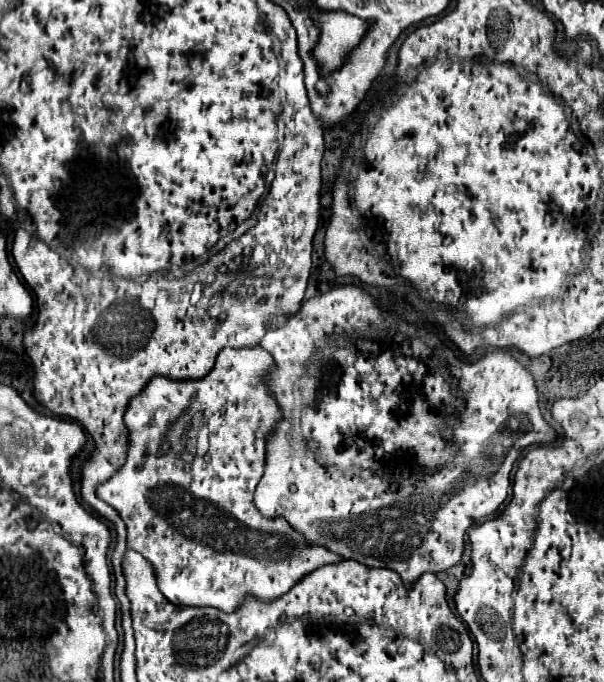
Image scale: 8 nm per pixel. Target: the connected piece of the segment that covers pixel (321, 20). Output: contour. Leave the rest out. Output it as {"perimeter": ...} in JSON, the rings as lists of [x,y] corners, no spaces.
{"perimeter":[[[311,7],[311,19],[315,21],[315,25],[319,27],[319,41],[315,45],[315,59],[317,59],[317,65],[319,65],[319,73],[321,73],[321,79],[317,81],[317,87],[319,87],[319,93],[323,93],[323,97],[329,93],[329,77],[335,69],[343,67],[345,59],[349,57],[349,51],[355,49],[355,45],[359,45],[359,39],[365,37],[365,33],[371,29],[373,21],[365,21],[365,19],[359,19],[355,15],[347,15],[343,11],[323,11],[323,9],[317,9],[317,7]]]}

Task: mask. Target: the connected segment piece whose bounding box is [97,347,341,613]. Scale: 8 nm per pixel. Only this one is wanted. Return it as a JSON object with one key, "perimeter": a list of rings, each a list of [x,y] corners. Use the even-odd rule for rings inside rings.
{"perimeter":[[[227,347],[219,353],[219,357],[215,361],[215,367],[203,379],[173,381],[173,379],[167,379],[167,377],[155,377],[151,383],[147,383],[147,387],[143,389],[143,393],[139,397],[131,399],[131,403],[125,411],[125,425],[129,427],[129,437],[131,437],[127,461],[109,481],[99,485],[97,497],[119,511],[121,519],[127,525],[127,533],[129,533],[127,543],[129,543],[129,547],[135,549],[137,553],[141,553],[155,567],[155,575],[157,575],[157,581],[163,589],[163,595],[167,595],[177,605],[207,605],[207,607],[217,607],[225,613],[231,613],[243,603],[245,595],[255,595],[261,601],[273,601],[273,599],[285,595],[299,579],[303,579],[307,573],[315,571],[317,567],[341,561],[335,553],[327,551],[325,547],[319,547],[319,545],[309,547],[307,541],[303,541],[303,537],[285,519],[277,517],[275,523],[269,523],[269,519],[263,517],[257,511],[257,507],[253,505],[253,493],[255,493],[255,487],[257,487],[257,483],[263,475],[263,465],[265,465],[265,437],[273,429],[273,425],[281,419],[281,411],[279,411],[277,401],[263,387],[263,377],[265,377],[265,373],[271,365],[273,365],[271,355],[261,347],[251,347],[251,349],[231,349],[231,347]],[[261,521],[267,521],[267,525],[269,525],[267,533],[261,533]]]}

